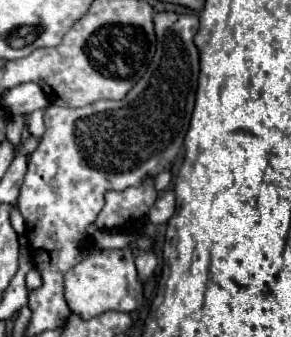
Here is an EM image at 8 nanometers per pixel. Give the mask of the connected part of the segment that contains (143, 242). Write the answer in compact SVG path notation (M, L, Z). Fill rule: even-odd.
M140 234L127 248L90 252L82 262L70 268L70 272L66 272L64 276L64 298L68 308L84 320L94 318L108 310L116 312L136 310L142 302L142 284L138 280L134 266L134 248L152 250L152 244L149 238Z

